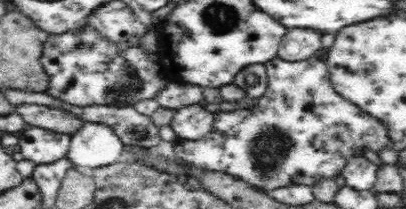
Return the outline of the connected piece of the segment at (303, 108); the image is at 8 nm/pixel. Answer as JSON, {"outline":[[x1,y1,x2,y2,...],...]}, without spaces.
{"outline":[[321,49,310,58,295,63,289,63,279,58,275,58,267,63,264,63,267,68,269,87,267,87,267,91,265,91,265,93,258,98,257,105,249,109,229,112,219,111,215,113,214,126,209,133,206,133,198,140,179,139,174,142,174,151,176,155,181,157,181,159,186,162,197,166,203,166,203,168,231,173,231,175,244,179,244,181,247,181,250,185,255,185,256,187,269,192,273,189,282,187,283,185,295,183,312,186,315,185,315,181,321,179,321,177,334,179,336,175,339,175,341,168,344,167,347,159,349,159,353,154,360,153,359,149,361,149,361,147,367,147,367,149,371,149,376,152,379,148,390,147,385,128,382,128,377,121,371,119,371,117,369,117,366,113,363,113,356,105,349,103,345,97,334,89,332,81,330,80,330,75,328,74,328,67,326,66,325,57,327,57,327,50]]}

